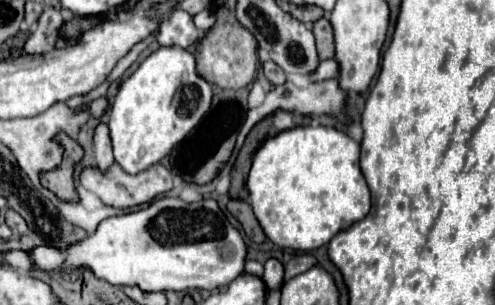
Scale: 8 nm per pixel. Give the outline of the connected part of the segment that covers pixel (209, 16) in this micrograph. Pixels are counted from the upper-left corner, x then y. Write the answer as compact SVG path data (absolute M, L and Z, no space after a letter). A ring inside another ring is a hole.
M204 10L204 12L196 14L196 16L194 16L194 20L196 20L196 26L198 26L202 32L206 32L206 30L210 30L210 28L212 28L212 24L216 22L216 16L214 16L212 12Z

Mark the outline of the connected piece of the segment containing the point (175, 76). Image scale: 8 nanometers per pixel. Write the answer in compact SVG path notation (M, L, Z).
M182 48L156 50L140 64L140 68L130 78L126 78L122 82L122 86L114 98L108 128L110 128L116 164L128 174L140 174L140 172L148 170L150 166L158 164L202 120L202 116L210 108L210 102L212 102L212 88L204 78L200 78L196 74L194 56L190 52L186 52Z

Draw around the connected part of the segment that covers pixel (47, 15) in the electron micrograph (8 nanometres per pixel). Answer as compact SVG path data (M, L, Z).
M46 8L38 20L36 32L30 34L28 42L24 44L26 54L46 54L54 50L56 40L60 38L60 28L64 26L64 18L60 10Z

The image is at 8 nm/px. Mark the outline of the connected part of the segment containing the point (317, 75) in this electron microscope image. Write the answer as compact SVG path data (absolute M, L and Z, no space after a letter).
M324 60L318 64L318 70L310 76L312 82L316 80L328 80L328 78L340 78L340 66L336 60Z

